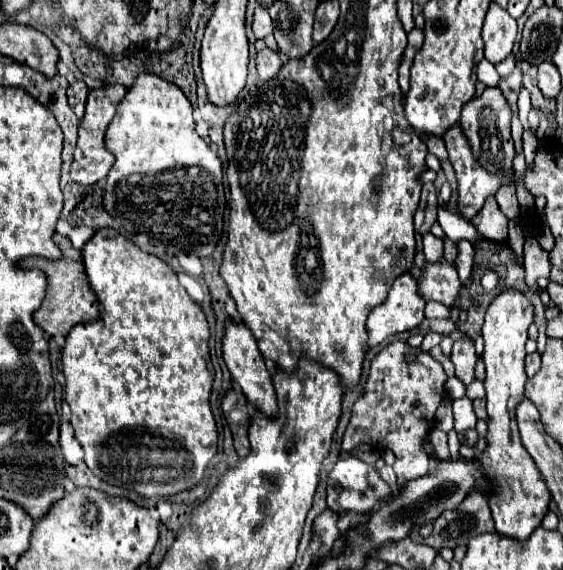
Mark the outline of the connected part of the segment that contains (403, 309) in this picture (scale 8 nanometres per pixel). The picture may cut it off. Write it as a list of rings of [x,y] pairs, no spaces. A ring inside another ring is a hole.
[[[403,273],[393,283],[387,299],[377,305],[367,319],[367,347],[373,349],[395,333],[411,331],[423,321],[425,301],[417,293],[417,279]]]

